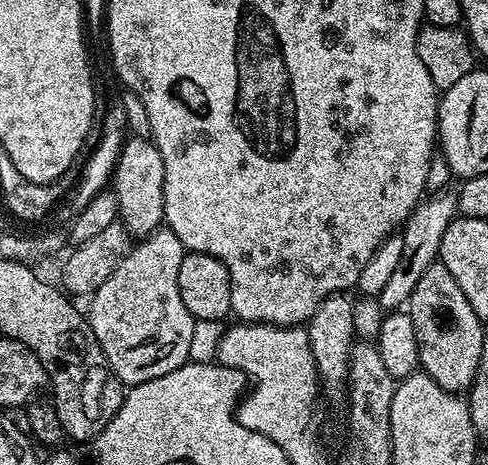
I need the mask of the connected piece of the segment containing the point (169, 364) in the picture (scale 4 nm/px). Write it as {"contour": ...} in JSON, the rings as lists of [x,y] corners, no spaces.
{"contour":[[[160,227],[136,245],[136,249],[126,250],[109,279],[89,301],[91,329],[101,343],[109,367],[127,387],[169,375],[169,371],[188,364],[197,328],[177,283],[185,252],[181,239],[171,229]]]}

